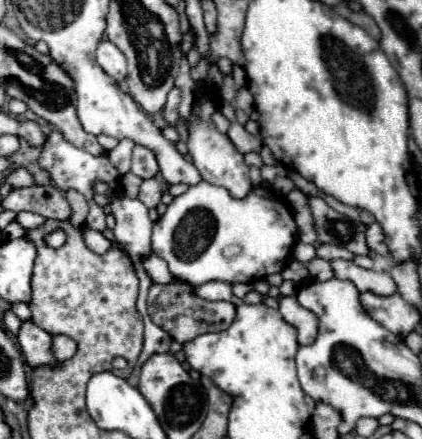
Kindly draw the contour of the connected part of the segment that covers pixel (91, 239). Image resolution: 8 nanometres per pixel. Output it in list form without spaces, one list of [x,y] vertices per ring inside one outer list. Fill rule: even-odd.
[[[83,227],[83,237],[85,237],[85,245],[97,255],[103,255],[103,253],[107,253],[111,249],[111,241],[107,241],[99,231],[89,233],[89,229]]]

